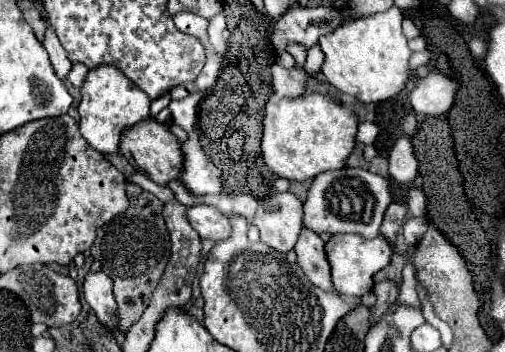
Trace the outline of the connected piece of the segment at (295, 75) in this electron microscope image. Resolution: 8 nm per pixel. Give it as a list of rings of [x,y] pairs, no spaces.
[[[278,64],[272,66],[272,84],[274,94],[280,98],[298,98],[306,92],[308,74],[304,68],[282,68]]]

